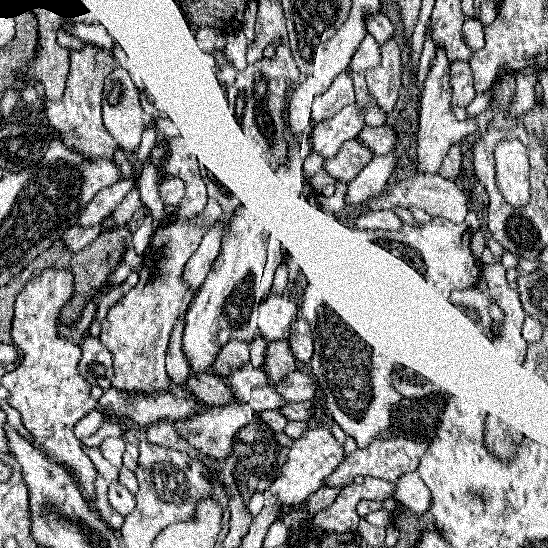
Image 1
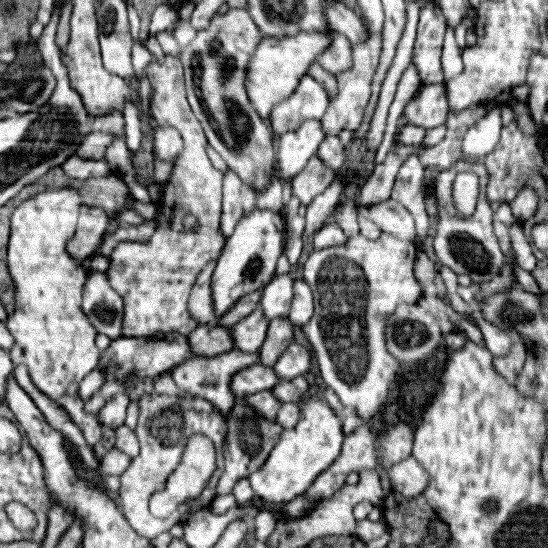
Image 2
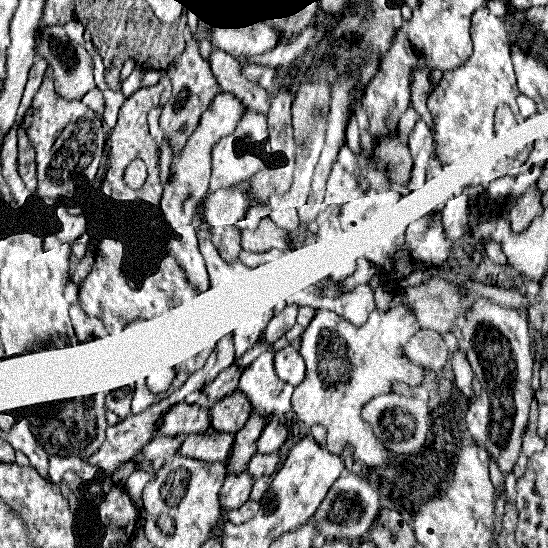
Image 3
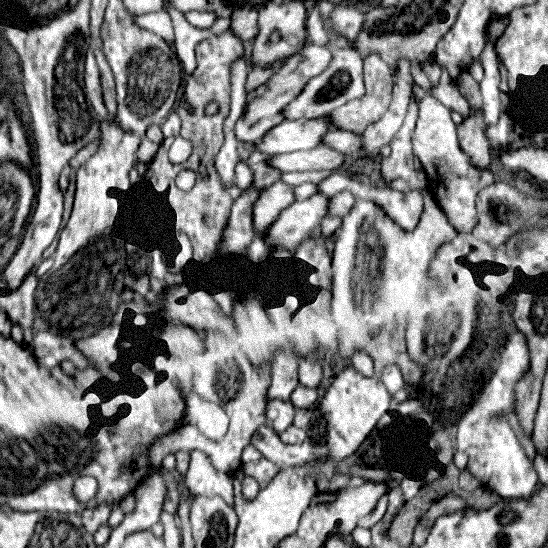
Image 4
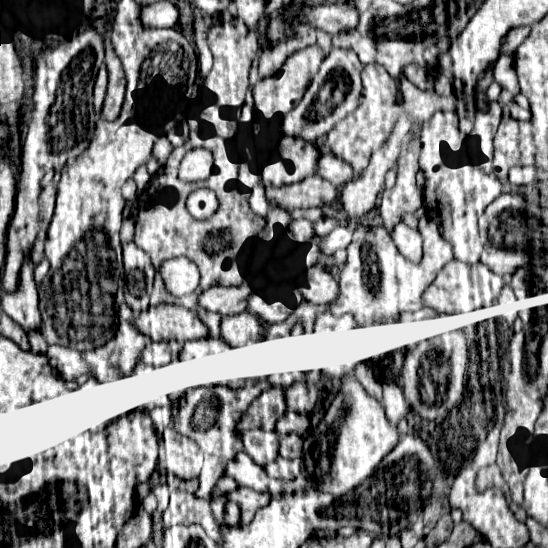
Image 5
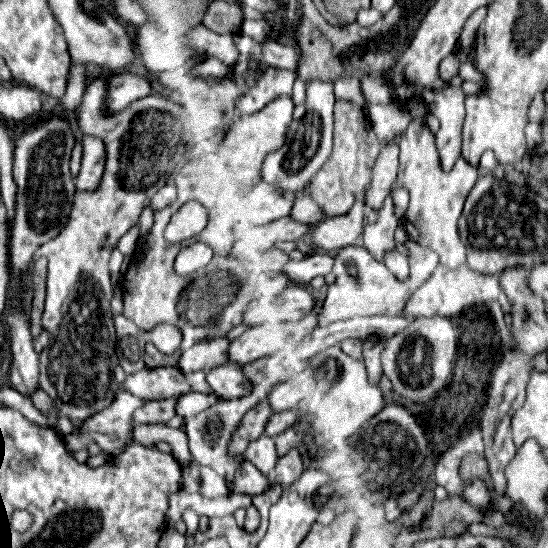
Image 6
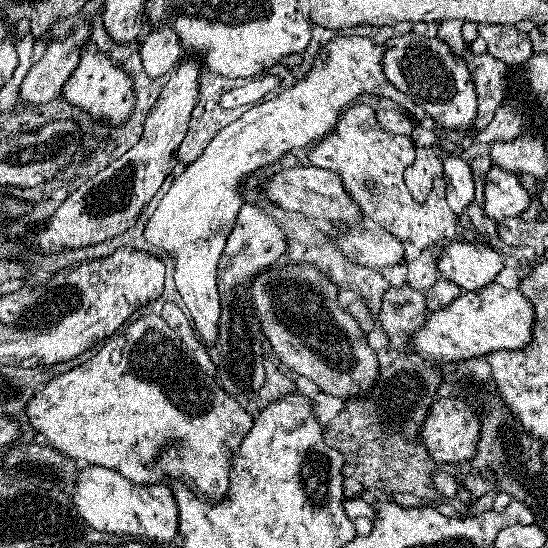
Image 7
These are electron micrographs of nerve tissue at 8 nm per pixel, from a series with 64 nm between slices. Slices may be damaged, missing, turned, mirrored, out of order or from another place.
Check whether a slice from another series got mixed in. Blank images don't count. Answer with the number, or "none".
7

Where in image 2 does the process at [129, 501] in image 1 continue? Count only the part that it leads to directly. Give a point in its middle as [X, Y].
[115, 462]

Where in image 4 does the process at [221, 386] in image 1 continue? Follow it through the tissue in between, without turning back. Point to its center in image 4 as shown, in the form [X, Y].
[195, 308]

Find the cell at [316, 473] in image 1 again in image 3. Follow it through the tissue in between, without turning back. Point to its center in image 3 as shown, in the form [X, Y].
[295, 492]

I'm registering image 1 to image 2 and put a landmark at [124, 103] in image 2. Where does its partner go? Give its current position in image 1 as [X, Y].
[125, 164]

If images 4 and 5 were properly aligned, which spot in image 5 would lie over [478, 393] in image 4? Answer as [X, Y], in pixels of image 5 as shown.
[472, 451]

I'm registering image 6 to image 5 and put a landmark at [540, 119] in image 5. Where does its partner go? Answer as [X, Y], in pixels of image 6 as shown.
[509, 96]

